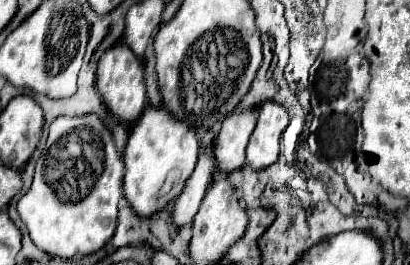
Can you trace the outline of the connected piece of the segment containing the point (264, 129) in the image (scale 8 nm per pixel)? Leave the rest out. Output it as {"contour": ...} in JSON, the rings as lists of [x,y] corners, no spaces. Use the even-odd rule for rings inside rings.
{"contour":[[[267,100],[265,104],[259,106],[257,126],[247,144],[247,164],[253,170],[263,170],[277,160],[279,138],[287,124],[289,124],[289,116],[283,104],[275,100]]]}

